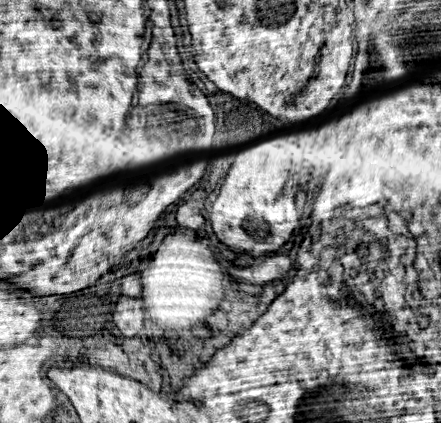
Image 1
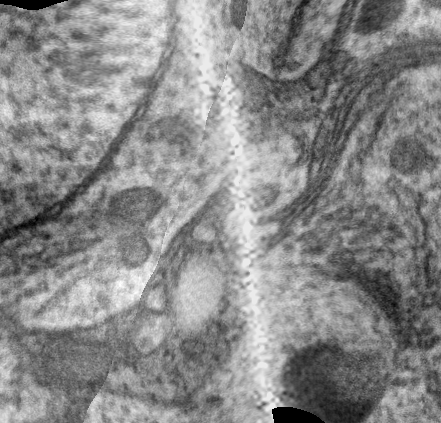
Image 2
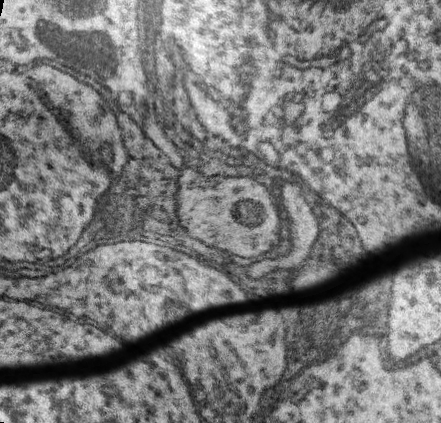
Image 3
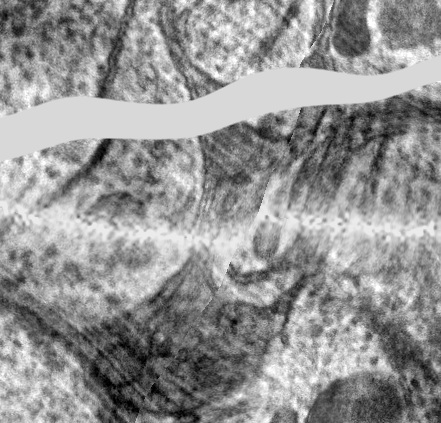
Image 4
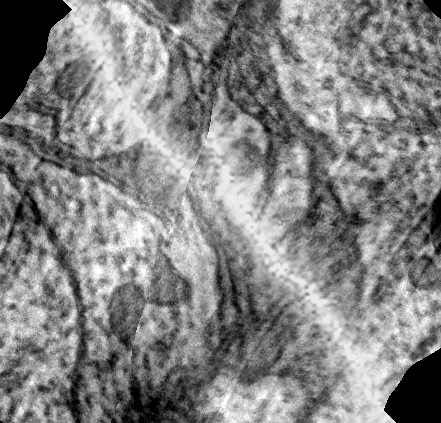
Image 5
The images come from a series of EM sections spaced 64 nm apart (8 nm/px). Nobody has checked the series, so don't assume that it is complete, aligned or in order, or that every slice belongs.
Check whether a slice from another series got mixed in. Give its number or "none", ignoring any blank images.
none

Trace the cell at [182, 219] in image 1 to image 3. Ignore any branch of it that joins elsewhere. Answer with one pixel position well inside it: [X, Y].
[305, 227]

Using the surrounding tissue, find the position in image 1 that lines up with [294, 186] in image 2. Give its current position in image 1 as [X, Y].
[283, 218]

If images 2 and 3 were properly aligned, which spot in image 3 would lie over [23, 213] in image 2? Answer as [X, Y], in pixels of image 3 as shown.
[177, 388]

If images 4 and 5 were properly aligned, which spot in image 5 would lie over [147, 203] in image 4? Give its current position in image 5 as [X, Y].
[135, 277]

